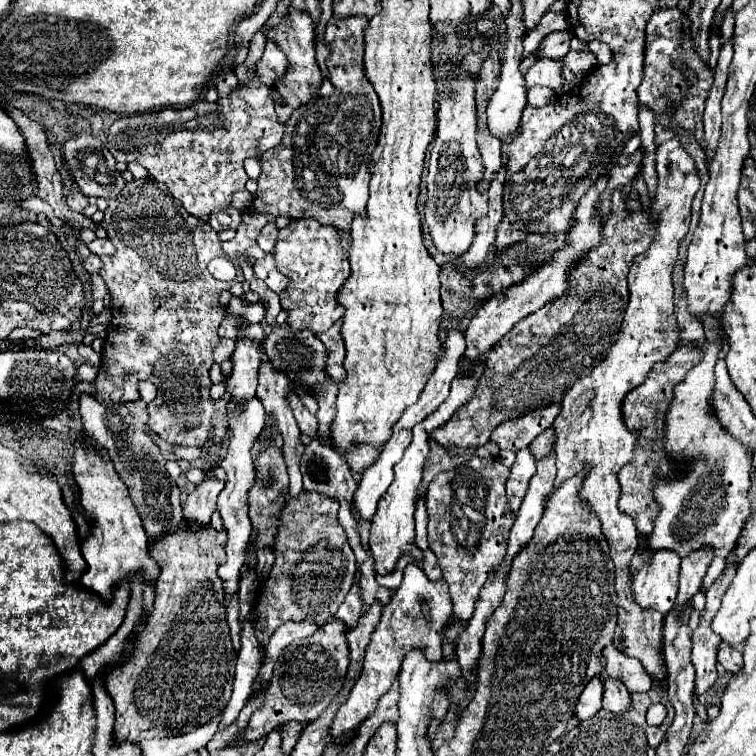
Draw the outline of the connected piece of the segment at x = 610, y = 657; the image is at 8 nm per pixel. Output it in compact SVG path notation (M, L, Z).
M612 644L602 650L602 656L606 658L604 672L612 678L622 680L630 692L648 692L650 690L652 678L646 676L646 670L642 668L642 664L638 660L624 656Z

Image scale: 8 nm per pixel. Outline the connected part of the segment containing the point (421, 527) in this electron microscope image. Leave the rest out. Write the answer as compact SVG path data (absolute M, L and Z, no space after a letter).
M419 497L417 500L414 519L415 519L415 544L422 551L429 548L427 541L427 522L428 513L425 497Z

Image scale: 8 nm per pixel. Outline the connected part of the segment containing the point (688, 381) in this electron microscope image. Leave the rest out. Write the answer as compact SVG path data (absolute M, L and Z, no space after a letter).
M706 342L702 346L704 356L700 360L700 364L696 364L692 370L688 370L684 380L678 382L674 388L674 396L672 396L672 402L666 412L664 452L666 452L666 456L670 456L670 460L674 460L680 466L682 474L678 478L670 478L670 480L658 480L658 484L654 486L654 500L658 502L660 512L654 520L652 534L644 542L642 558L646 562L650 560L650 552L656 552L662 548L674 550L680 558L686 558L690 552L710 546L714 556L726 558L732 552L746 518L750 516L748 488L750 488L750 472L752 472L752 452L750 452L750 448L746 450L744 444L738 444L738 440L734 440L734 436L730 436L726 432L724 424L716 418L714 404L712 404L714 402L714 398L712 398L714 366L718 360L720 346L722 346L722 342Z

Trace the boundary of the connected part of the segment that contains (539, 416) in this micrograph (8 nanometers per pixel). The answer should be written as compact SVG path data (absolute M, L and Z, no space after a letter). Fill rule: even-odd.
M554 404L554 406L534 410L530 414L524 414L516 420L504 422L502 426L498 426L494 430L494 436L490 436L490 440L496 442L500 446L500 450L518 452L518 450L530 446L530 442L540 432L550 428L554 418L558 416L558 412L560 412L560 404Z

